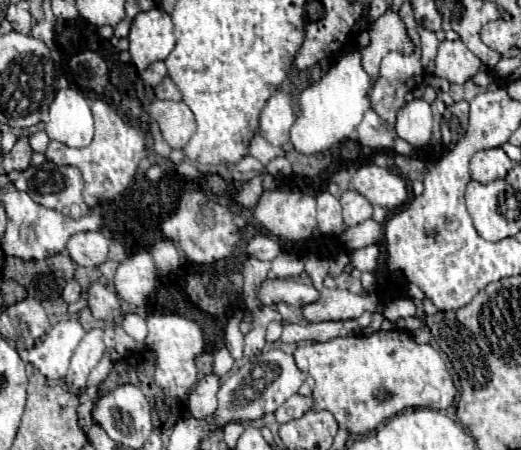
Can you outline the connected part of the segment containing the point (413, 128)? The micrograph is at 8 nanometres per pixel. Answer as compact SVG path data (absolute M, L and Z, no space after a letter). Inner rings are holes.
M410 100L396 116L396 134L416 148L428 144L432 134L432 110L426 100Z

